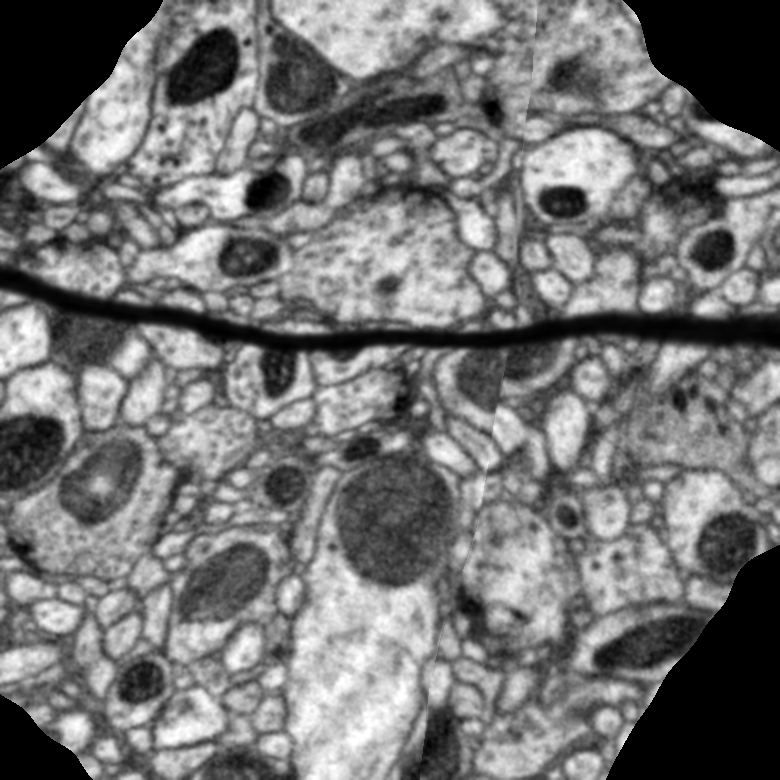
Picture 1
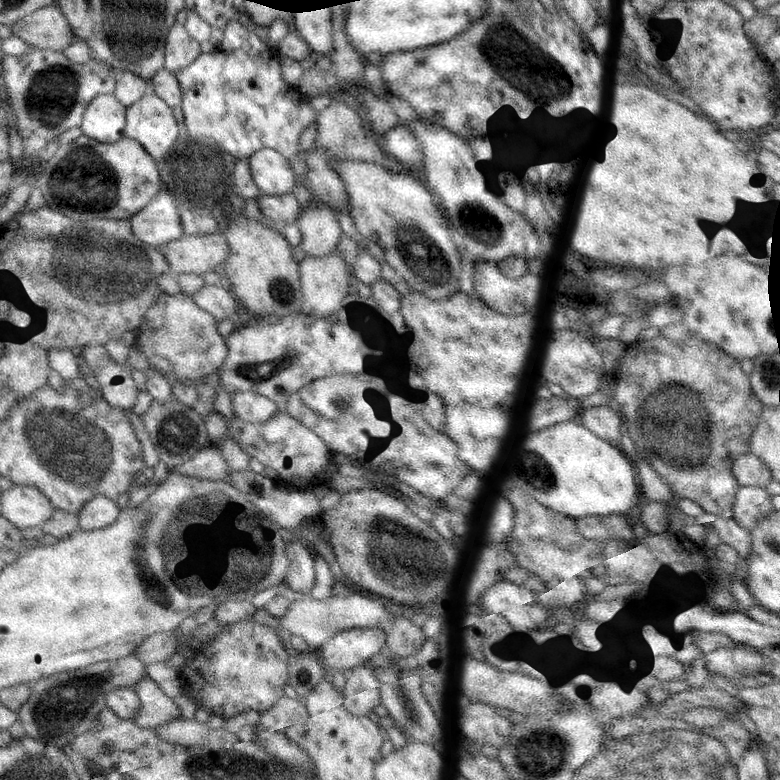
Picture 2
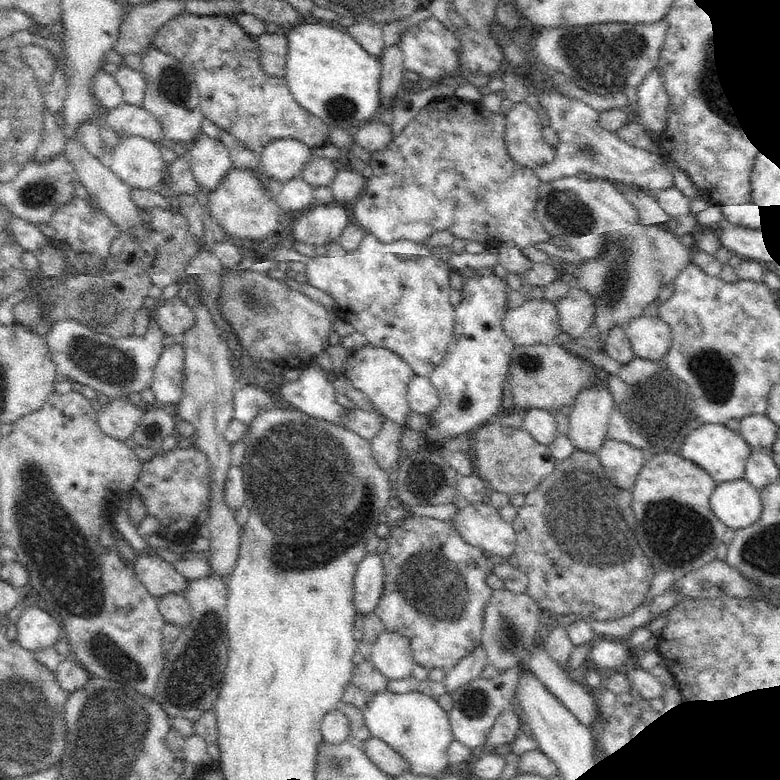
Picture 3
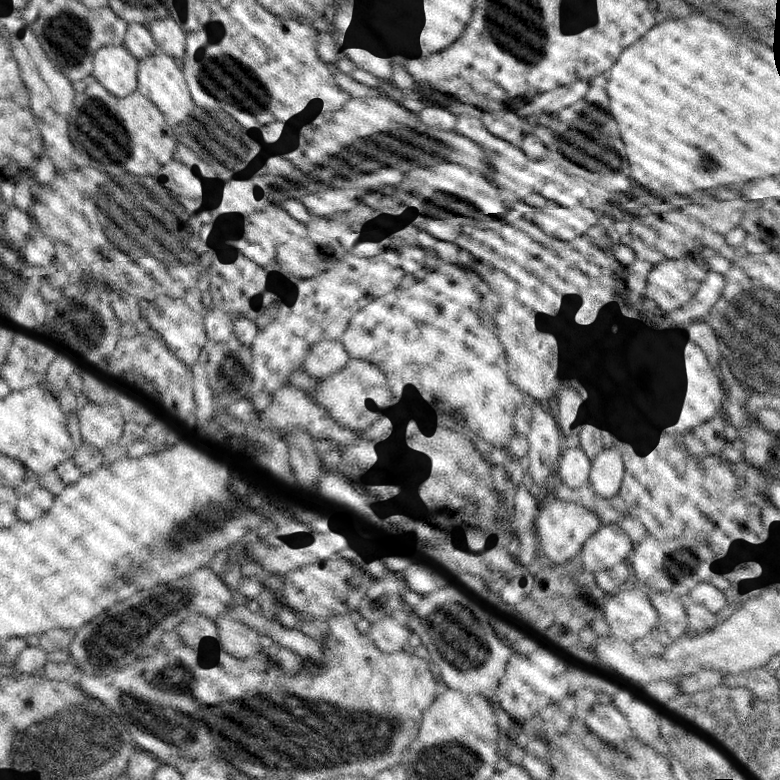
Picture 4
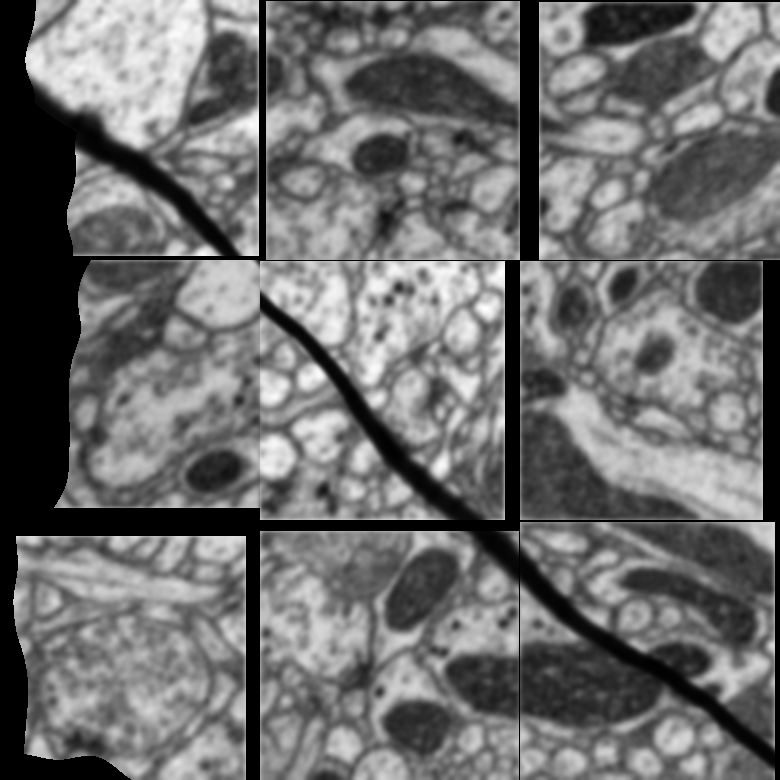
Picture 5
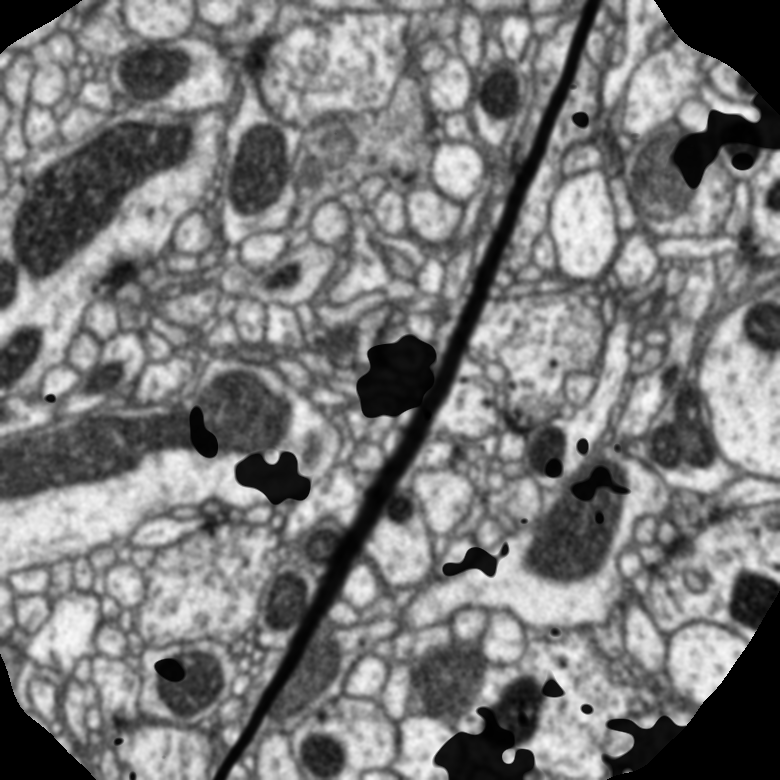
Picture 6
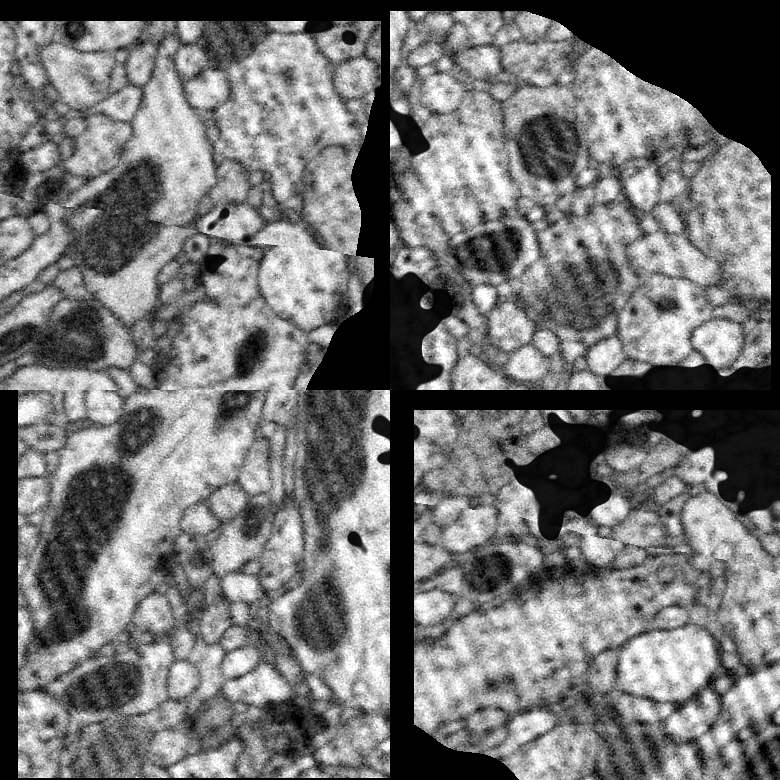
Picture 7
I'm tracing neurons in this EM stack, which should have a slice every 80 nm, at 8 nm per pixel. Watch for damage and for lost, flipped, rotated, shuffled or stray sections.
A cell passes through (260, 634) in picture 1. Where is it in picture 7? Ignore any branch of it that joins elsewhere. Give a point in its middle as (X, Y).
(440, 93)

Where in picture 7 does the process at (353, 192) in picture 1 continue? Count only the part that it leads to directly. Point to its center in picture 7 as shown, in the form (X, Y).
(11, 237)

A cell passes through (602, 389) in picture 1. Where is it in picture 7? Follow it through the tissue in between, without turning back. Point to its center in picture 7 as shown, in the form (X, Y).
(165, 748)

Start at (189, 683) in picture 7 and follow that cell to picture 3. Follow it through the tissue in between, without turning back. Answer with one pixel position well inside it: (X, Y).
(166, 385)

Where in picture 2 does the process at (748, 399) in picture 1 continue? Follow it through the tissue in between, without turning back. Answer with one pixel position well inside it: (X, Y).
(486, 772)

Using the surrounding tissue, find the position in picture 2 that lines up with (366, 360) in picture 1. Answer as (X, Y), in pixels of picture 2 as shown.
(336, 430)

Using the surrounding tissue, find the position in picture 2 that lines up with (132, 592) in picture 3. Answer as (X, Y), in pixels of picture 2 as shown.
(156, 737)

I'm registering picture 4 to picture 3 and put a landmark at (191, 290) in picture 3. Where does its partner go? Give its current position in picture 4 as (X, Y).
(500, 567)

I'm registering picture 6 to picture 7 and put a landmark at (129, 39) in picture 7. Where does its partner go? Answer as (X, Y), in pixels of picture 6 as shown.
(418, 561)

